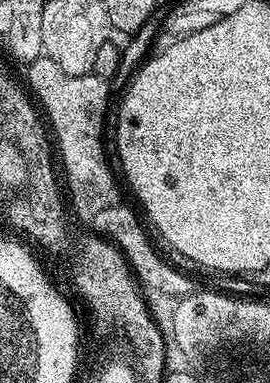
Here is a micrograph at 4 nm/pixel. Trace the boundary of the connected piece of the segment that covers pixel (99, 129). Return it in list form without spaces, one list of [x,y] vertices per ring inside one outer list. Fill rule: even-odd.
[[[44,57],[28,64],[27,71],[28,90],[35,96],[55,136],[60,166],[65,166],[65,179],[69,182],[68,198],[73,198],[73,207],[77,210],[79,218],[92,221],[97,213],[119,203],[118,176],[115,171],[113,176],[113,171],[109,168],[109,159],[105,156],[105,143],[101,140],[105,135],[105,114],[109,111],[110,84],[92,73],[63,73],[63,69],[55,65],[55,61]]]

